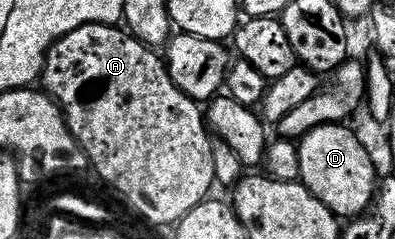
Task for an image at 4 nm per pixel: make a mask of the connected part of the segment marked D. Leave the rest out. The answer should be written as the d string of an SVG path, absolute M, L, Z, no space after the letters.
M345 124L320 126L300 139L298 150L300 182L341 220L356 220L372 207L379 189L373 158Z

